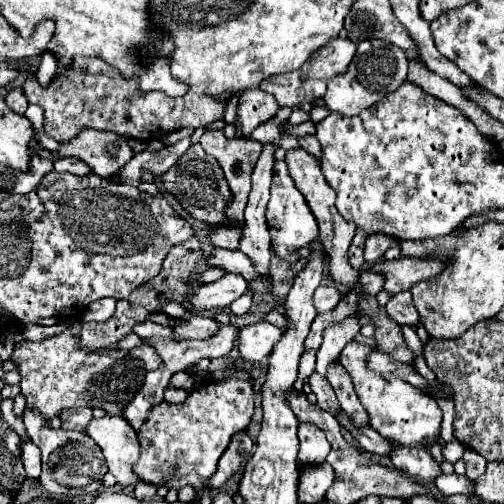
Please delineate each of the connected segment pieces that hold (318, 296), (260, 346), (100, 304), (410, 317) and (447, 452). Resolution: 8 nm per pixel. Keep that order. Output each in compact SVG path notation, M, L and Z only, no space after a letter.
M318 286L314 292L314 306L318 312L334 310L340 300L342 300L342 294L336 290L336 286Z
M264 320L242 328L240 330L240 344L238 344L242 360L254 362L254 364L264 362L266 356L270 354L272 346L280 340L280 336L282 336L282 330L264 322Z
M102 298L92 302L92 306L88 306L88 310L82 316L82 322L106 322L112 314L114 314L114 302L112 298Z
M400 292L396 294L388 304L386 304L388 314L400 324L400 326L410 326L410 328L418 328L420 318L418 312L414 308L412 302L412 294L410 292Z
M455 440L453 442L445 443L443 447L443 454L447 461L455 465L455 463L463 457L465 450L466 446Z

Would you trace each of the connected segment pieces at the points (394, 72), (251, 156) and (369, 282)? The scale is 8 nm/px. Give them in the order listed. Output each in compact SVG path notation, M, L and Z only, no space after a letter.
M364 40L358 44L356 58L352 58L348 70L340 78L332 78L328 82L328 92L324 96L330 112L340 112L342 116L356 116L360 110L380 102L386 94L396 90L402 82L406 82L408 74L408 58L390 42L384 40Z
M206 130L200 138L200 144L204 148L206 154L214 156L218 160L218 164L222 166L224 170L224 176L228 180L228 186L230 190L234 192L234 198L232 202L228 204L226 208L226 216L232 224L238 224L242 226L242 214L244 214L244 208L246 208L246 202L248 202L248 194L250 194L250 174L252 174L252 166L256 166L256 158L260 156L260 150L262 150L262 144L260 142L254 142L254 140L248 140L248 138L234 138L234 140L228 140L222 130Z
M364 270L360 274L360 284L364 286L364 290L368 290L368 294L378 294L384 286L384 278L380 278L380 274L376 274L374 270Z

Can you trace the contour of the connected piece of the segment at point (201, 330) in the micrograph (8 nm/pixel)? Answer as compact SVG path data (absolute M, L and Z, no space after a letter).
M192 316L190 320L184 322L184 326L174 328L174 340L204 340L216 334L218 322L212 318L202 318L202 316Z

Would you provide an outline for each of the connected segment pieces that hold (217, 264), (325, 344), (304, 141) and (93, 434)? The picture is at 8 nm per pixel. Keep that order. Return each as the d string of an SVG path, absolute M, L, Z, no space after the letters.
M212 250L208 260L206 260L206 266L210 268L222 268L226 274L242 274L248 282L260 278L258 272L254 270L250 258L246 254L242 254L240 250Z
M348 316L344 318L344 322L336 322L332 326L328 326L328 330L324 330L322 334L322 346L316 354L316 372L326 376L326 368L336 362L340 358L340 352L342 348L352 342L354 334L360 330L360 324L358 324L358 316Z
M308 135L299 137L300 146L321 162L322 148L318 142L316 135Z
M92 418L86 424L84 434L88 434L102 448L108 472L122 486L138 484L138 476L134 474L134 462L138 460L140 446L136 430L124 418Z

